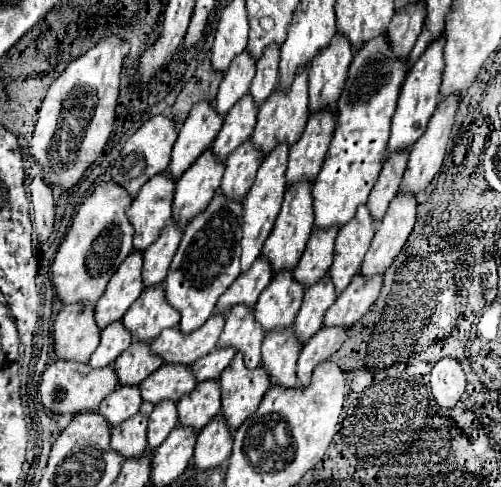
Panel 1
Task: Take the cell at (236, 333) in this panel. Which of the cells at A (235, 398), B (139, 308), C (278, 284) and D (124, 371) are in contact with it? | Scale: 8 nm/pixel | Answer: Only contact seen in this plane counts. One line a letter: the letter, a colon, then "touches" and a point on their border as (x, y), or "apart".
A: touches (244, 361)
B: apart
C: touches (258, 321)
D: apart

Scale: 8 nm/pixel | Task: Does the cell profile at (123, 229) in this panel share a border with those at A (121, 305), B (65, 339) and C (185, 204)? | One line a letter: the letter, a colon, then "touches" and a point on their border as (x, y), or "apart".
A: touches (112, 275)
B: touches (79, 302)
C: apart

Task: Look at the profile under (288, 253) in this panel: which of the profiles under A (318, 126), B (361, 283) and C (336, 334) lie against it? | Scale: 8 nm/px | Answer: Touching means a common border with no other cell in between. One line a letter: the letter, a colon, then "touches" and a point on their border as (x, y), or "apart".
A: touches (300, 179)
B: apart
C: apart

